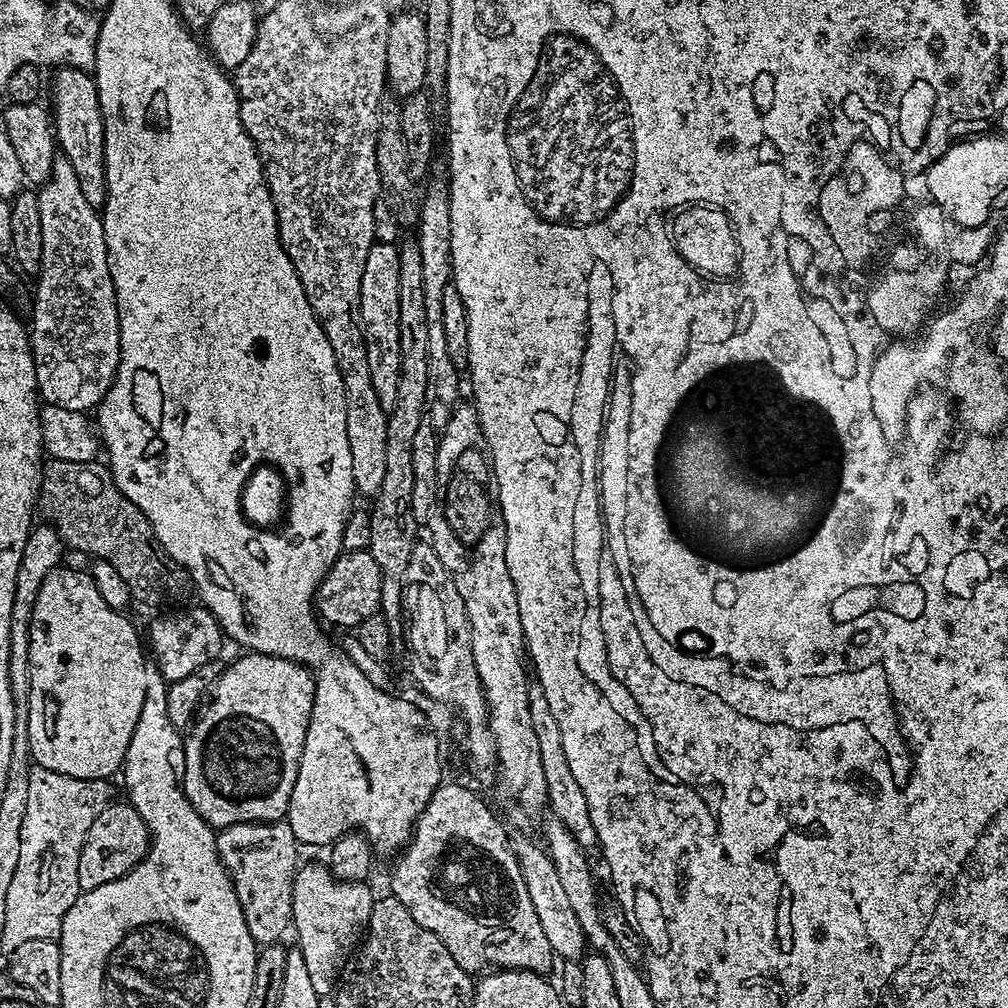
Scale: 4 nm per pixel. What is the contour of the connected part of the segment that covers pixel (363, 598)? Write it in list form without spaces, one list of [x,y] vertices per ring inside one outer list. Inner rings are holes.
[[[367,550],[343,551],[323,582],[316,587],[314,607],[325,625],[333,624],[336,628],[355,630],[359,624],[366,622],[366,618],[380,612],[381,598],[382,574],[378,570],[378,562],[374,562]]]

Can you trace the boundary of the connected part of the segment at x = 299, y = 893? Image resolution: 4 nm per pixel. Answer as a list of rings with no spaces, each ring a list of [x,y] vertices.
[[[297,867],[294,878],[294,902],[292,903],[291,927],[296,928],[296,940],[302,957],[306,961],[311,985],[321,998],[335,993],[340,983],[342,970],[355,953],[362,933],[368,927],[374,893],[367,883],[355,880],[340,880],[327,867]]]

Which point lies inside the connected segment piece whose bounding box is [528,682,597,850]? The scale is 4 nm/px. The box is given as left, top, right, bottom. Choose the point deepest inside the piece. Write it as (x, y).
(565, 801)

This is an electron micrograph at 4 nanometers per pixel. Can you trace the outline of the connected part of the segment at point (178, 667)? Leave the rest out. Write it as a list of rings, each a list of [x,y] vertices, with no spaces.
[[[180,606],[177,608],[169,609],[166,614],[156,617],[148,632],[150,642],[148,646],[152,655],[154,654],[153,661],[159,671],[163,674],[164,679],[169,683],[186,678],[186,675],[192,674],[199,666],[206,665],[215,661],[218,657],[217,654],[222,648],[224,643],[224,635],[220,628],[220,624],[214,618],[207,608],[203,606],[195,606],[196,608],[184,608],[188,606]]]

